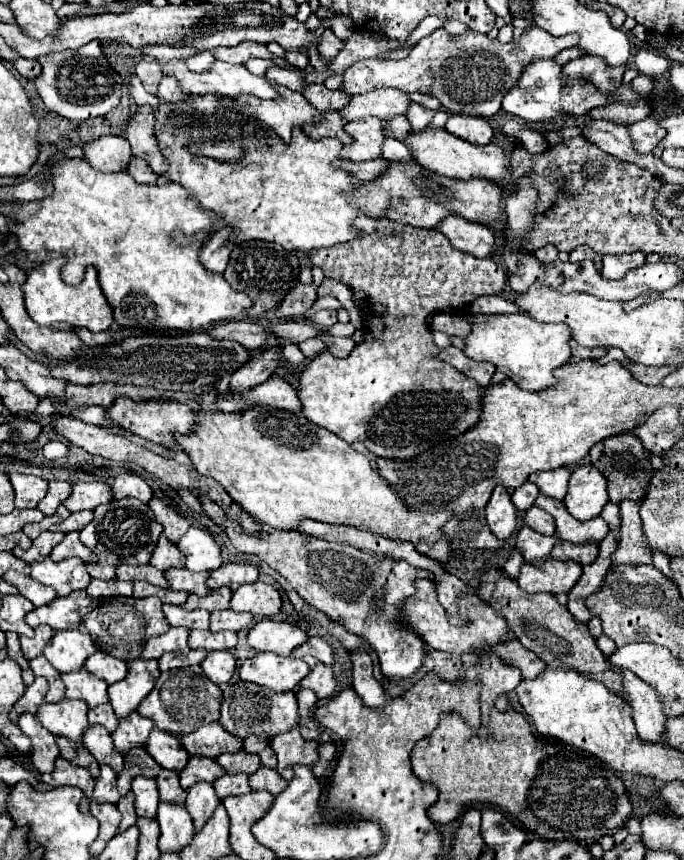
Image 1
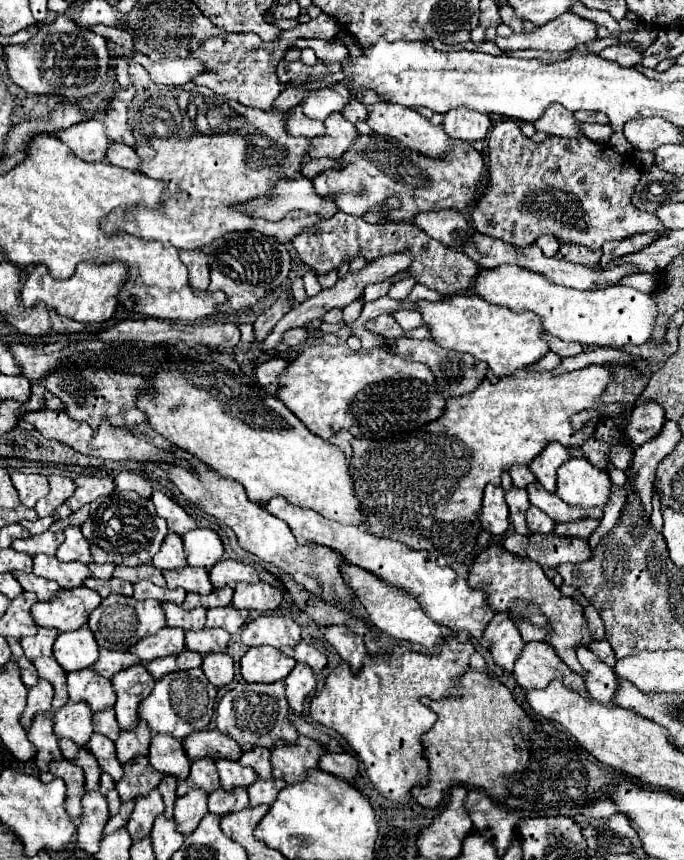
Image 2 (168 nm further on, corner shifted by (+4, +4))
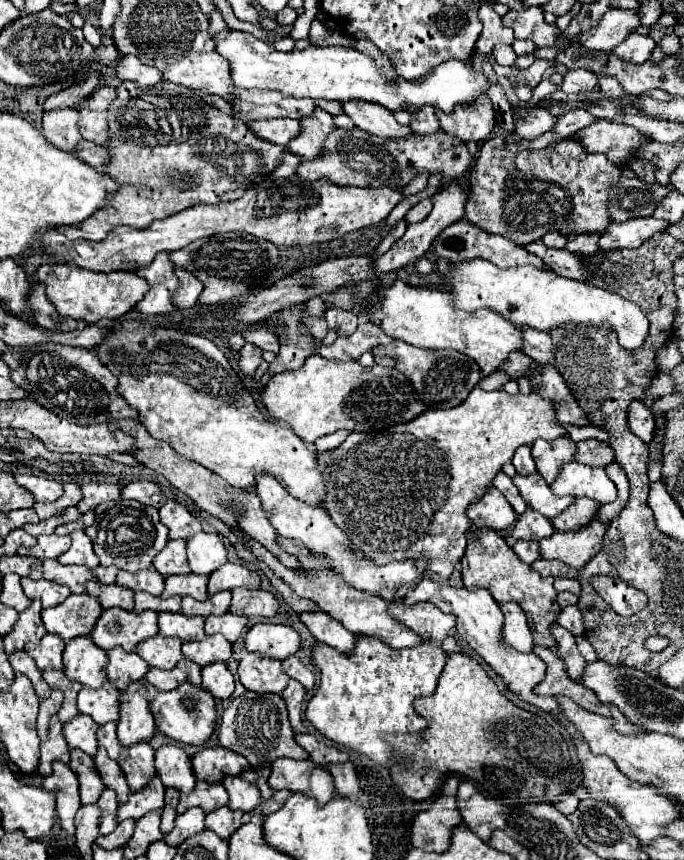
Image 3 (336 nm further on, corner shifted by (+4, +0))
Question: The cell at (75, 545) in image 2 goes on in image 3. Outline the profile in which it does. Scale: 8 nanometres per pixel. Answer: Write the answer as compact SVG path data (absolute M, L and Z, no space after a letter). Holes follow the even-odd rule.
M74 530L70 534L72 538L72 546L68 552L64 552L58 562L60 564L82 564L82 566L88 566L90 570L98 566L98 558L92 550L92 540L84 534L84 530Z

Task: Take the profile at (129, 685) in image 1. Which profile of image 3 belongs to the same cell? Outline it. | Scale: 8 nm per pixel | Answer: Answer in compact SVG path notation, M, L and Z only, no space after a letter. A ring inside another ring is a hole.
M138 680L128 684L124 692L120 692L120 720L118 720L118 740L128 746L140 740L150 740L156 734L154 716L148 710L148 704L156 696L156 688Z

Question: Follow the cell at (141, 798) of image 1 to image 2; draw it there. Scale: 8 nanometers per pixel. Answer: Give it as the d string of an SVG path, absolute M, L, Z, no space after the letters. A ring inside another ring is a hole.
M152 790L146 798L136 800L136 808L132 812L132 818L128 820L128 834L132 836L134 842L146 838L150 834L150 828L154 820L164 812L164 802L158 796L158 790Z

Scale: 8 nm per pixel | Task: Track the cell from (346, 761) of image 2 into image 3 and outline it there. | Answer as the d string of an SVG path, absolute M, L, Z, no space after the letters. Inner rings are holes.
M346 762L346 764L330 764L328 770L330 770L332 778L334 778L334 790L340 796L346 796L346 798L354 800L358 796L358 790L360 790L354 766L350 762Z

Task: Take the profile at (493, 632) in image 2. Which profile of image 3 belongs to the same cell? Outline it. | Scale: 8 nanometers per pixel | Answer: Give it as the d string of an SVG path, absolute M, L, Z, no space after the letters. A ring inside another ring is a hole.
M508 602L508 604L500 604L500 610L504 612L502 638L506 646L518 652L530 652L534 648L534 642L532 642L532 632L528 628L522 608L514 602Z

